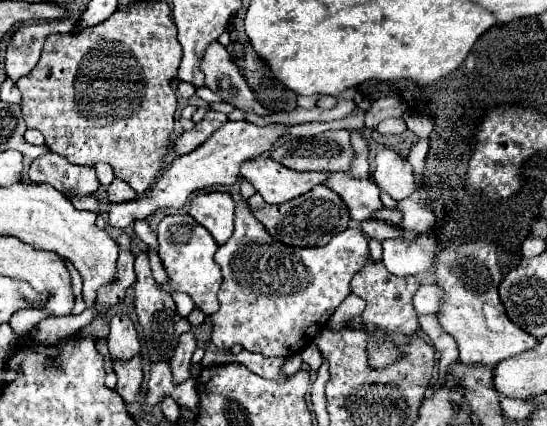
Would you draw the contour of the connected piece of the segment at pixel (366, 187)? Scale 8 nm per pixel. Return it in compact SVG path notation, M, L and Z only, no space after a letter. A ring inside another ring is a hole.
M338 171L338 173L330 173L324 185L328 185L328 189L340 195L340 199L346 203L350 211L350 217L358 223L372 217L372 213L382 207L380 191L368 179L356 179L346 171Z

